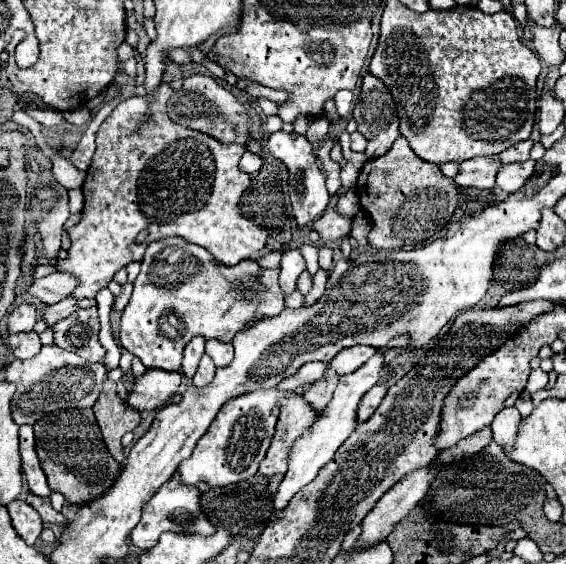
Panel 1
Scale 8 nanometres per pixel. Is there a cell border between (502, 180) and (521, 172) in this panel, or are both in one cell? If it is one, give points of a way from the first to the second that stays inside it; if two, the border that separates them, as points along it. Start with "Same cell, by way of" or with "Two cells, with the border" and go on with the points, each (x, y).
Same cell, by way of (511, 172)

